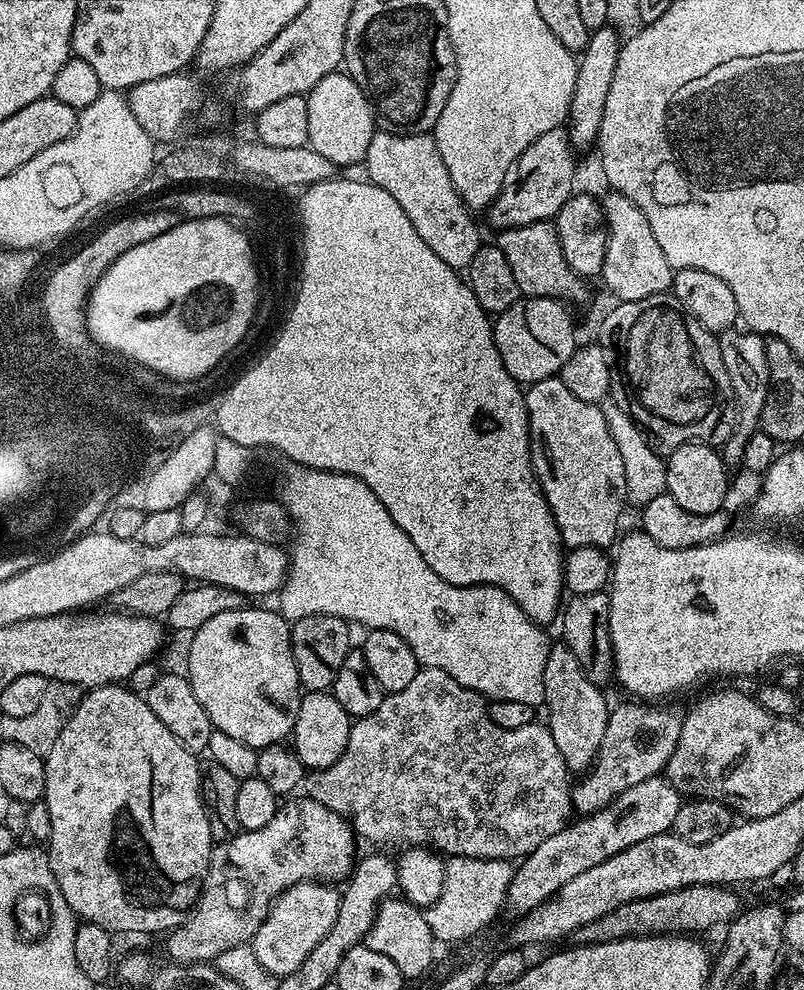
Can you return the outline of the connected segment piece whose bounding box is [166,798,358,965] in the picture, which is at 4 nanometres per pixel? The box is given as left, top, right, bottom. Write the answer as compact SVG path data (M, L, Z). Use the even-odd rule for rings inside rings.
M296 798L285 799L277 807L274 818L270 818L270 822L262 826L262 830L241 830L229 840L217 843L213 847L208 873L204 875L204 889L200 892L200 900L189 912L188 917L166 936L168 952L177 965L212 962L222 954L222 950L234 950L234 946L249 943L258 926L262 926L262 922L267 918L274 901L290 886L305 882L337 882L336 880L340 879L343 881L351 873L358 843L352 825L338 814L334 814L334 810L322 806L322 802L314 802L307 798L292 799Z

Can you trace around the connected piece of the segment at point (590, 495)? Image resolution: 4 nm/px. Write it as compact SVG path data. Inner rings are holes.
M558 378L527 385L524 401L532 469L556 520L563 547L611 549L618 539L616 527L628 495L622 454L618 454L600 405L582 402Z

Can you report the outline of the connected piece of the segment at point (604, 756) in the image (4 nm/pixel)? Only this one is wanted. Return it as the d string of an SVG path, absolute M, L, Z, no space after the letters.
M656 702L628 703L632 704L620 704L617 708L615 705L609 711L606 734L602 734L594 767L580 778L585 780L572 784L572 806L580 816L589 816L591 812L602 810L630 790L630 786L638 786L638 782L661 775L679 744L681 721L670 709L659 708L661 705Z

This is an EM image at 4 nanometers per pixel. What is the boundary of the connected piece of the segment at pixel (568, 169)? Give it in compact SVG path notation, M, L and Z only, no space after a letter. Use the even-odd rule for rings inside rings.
M545 127L545 130L527 150L516 159L516 165L504 180L503 190L492 199L486 215L496 230L526 226L535 220L552 220L560 207L574 195L572 183L576 180L576 160L572 143L563 127Z

